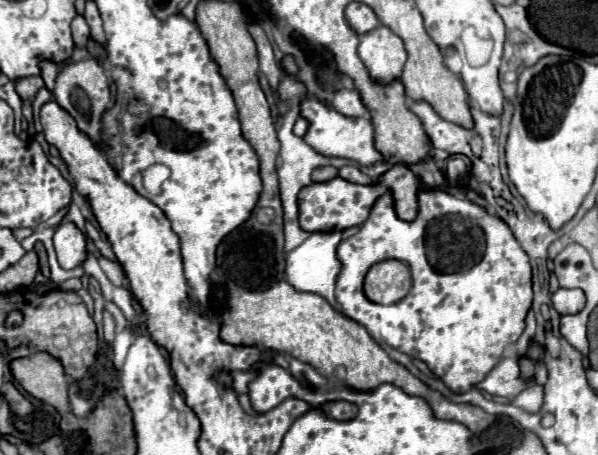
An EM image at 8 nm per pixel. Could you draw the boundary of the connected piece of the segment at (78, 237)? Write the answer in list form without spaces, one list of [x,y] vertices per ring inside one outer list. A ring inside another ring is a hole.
[[[66,222],[54,232],[54,248],[58,262],[64,270],[72,270],[80,266],[88,252],[86,252],[86,236],[76,228],[76,224]]]

